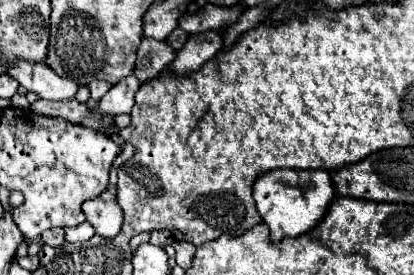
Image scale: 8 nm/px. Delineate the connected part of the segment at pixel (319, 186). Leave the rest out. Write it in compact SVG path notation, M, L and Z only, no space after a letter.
M322 168L270 170L260 174L258 180L254 180L252 188L254 188L256 210L262 216L262 222L270 228L272 242L280 242L286 236L300 236L302 232L310 232L310 228L314 228L314 224L322 220L326 204L330 204L330 200L334 200L336 196L332 178Z

